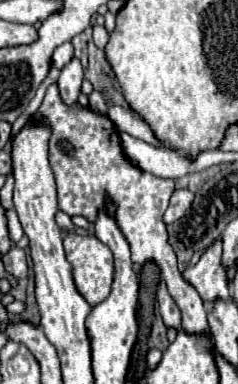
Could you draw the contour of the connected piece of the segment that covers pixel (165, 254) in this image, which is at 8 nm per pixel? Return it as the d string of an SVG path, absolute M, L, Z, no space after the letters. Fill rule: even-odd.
M56 84L48 88L38 112L52 128L50 166L54 170L58 188L58 208L68 216L82 214L94 222L98 208L104 206L106 200L114 200L118 204L116 222L130 244L132 262L144 264L148 260L156 260L162 270L162 280L182 312L182 330L186 334L204 334L212 338L204 300L178 270L178 258L168 242L168 230L162 220L174 192L174 180L164 180L132 166L122 152L116 126L110 122L110 118L100 116L90 108L84 110L80 104L72 108L64 106Z

